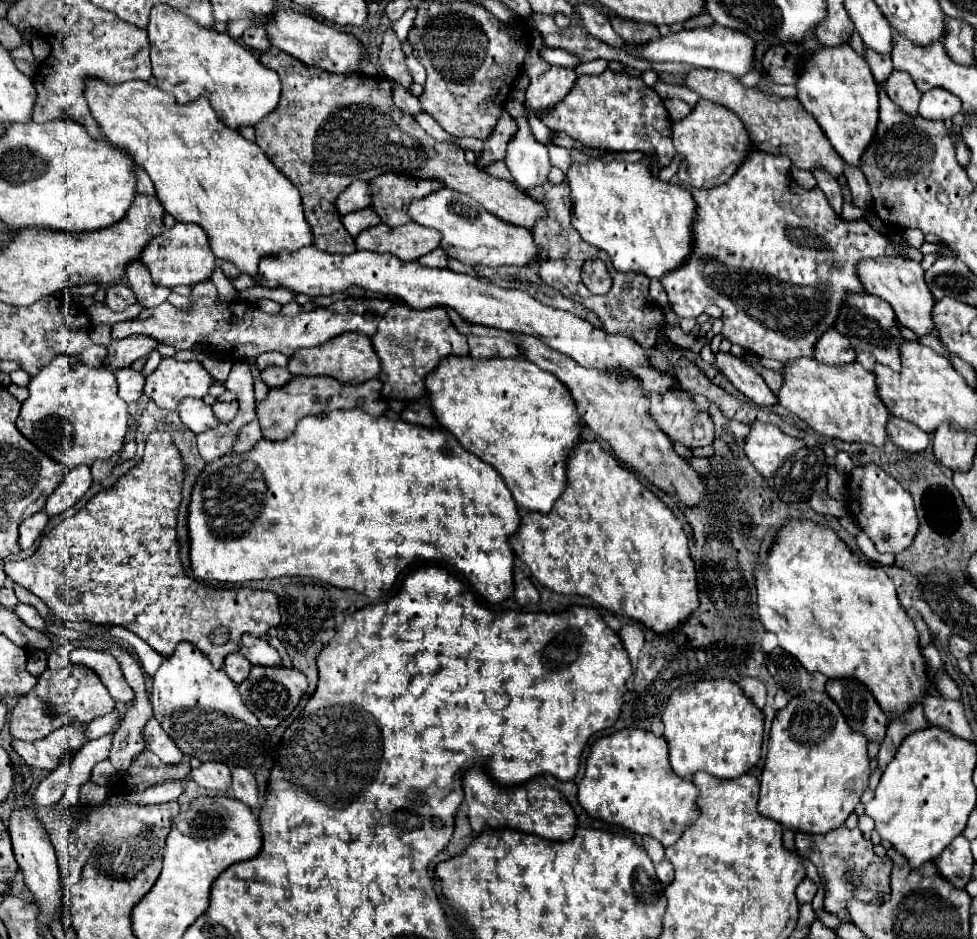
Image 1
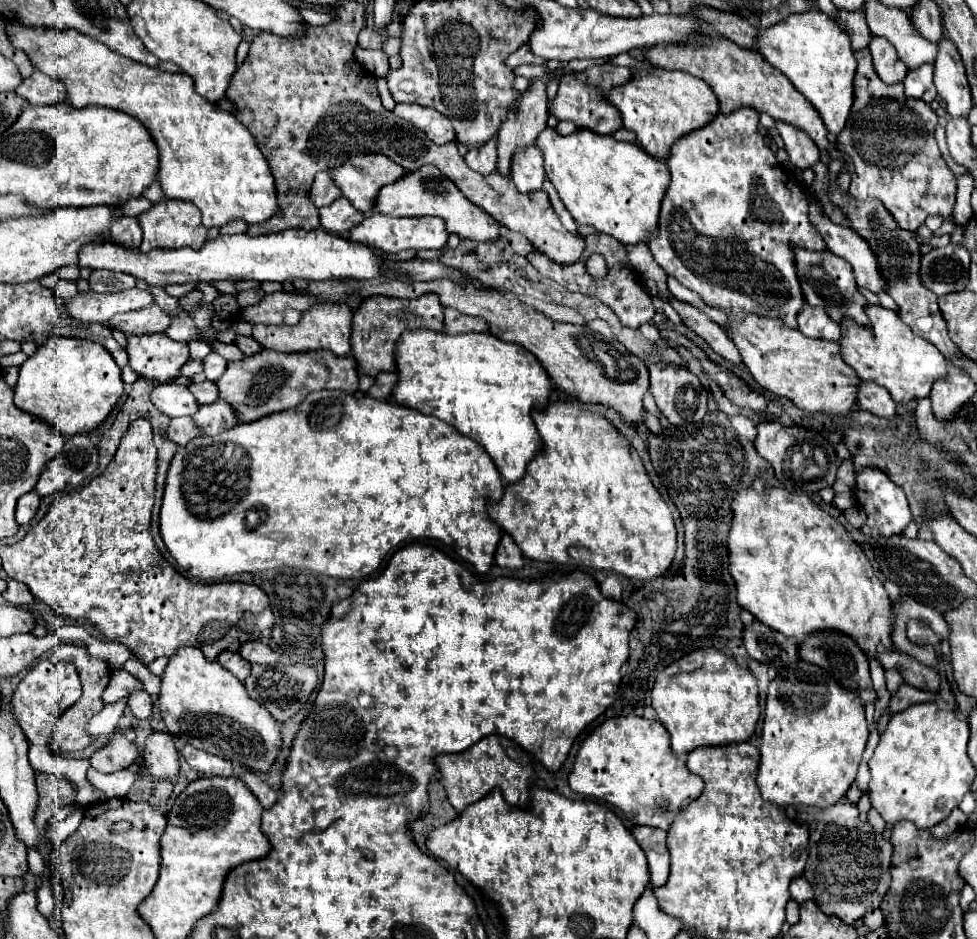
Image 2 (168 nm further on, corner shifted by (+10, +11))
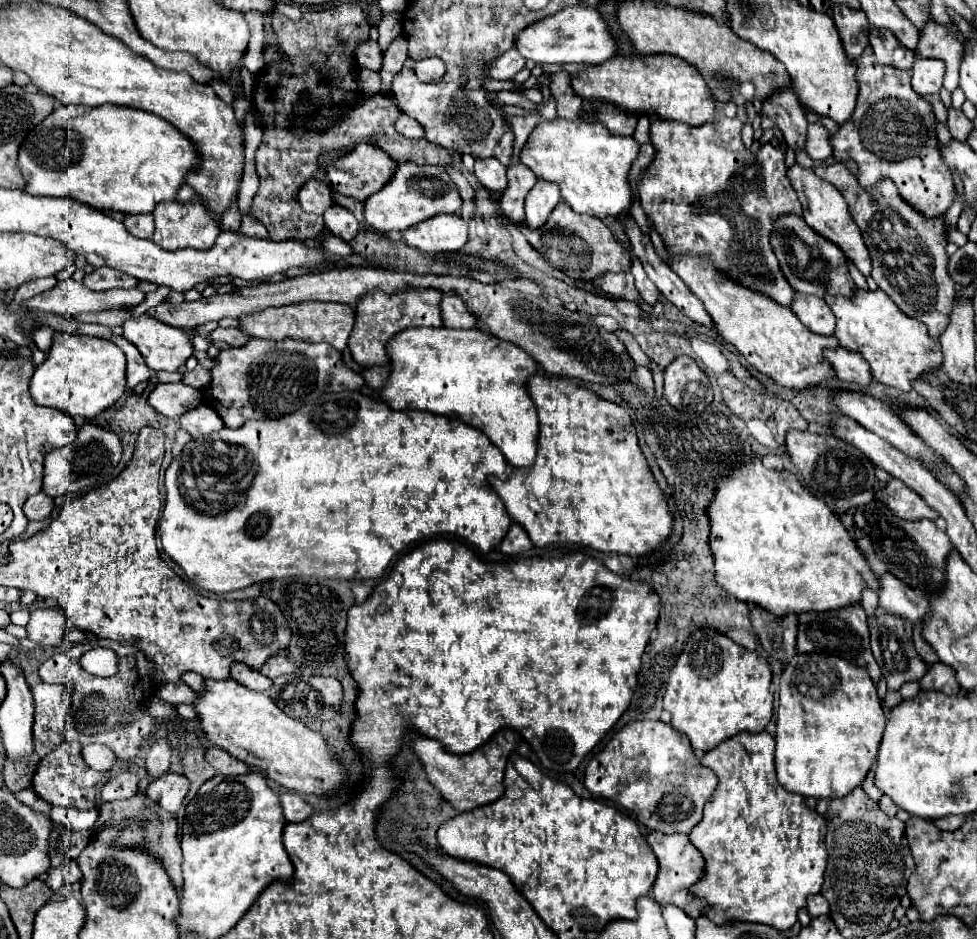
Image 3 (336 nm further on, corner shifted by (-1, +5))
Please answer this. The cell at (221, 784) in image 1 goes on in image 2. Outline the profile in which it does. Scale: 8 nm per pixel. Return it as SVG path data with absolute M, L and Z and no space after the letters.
M186 744L182 748L182 756L184 760L198 772L202 772L204 776L232 776L232 764L220 756L202 752L190 744Z

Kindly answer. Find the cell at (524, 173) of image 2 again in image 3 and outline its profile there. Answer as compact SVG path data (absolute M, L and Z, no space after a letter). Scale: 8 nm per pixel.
M539 180L525 198L525 214L527 214L525 226L527 226L527 230L539 230L547 222L549 214L559 204L559 200L561 200L561 194L557 190L557 184Z

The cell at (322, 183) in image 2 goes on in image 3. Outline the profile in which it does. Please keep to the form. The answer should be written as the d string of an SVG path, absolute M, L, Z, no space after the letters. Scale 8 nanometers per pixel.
M311 178L309 182L305 182L305 186L299 190L297 194L297 202L299 208L303 212L311 212L311 214L323 214L329 206L333 206L333 198L331 198L331 188L315 178Z

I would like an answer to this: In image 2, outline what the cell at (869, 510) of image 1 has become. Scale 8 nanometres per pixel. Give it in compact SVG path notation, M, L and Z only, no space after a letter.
M876 466L864 468L862 472L856 474L856 486L854 486L854 498L856 502L862 506L862 510L866 512L866 522L860 528L868 538L890 538L894 534L900 534L912 520L910 516L910 508L908 508L908 500L902 492L902 488L898 488L896 484L890 484L890 478Z

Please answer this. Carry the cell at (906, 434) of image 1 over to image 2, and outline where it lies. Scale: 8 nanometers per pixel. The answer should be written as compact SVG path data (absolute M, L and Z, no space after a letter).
M860 382L858 388L858 406L878 418L894 418L896 416L896 402L886 392L886 388L878 384Z

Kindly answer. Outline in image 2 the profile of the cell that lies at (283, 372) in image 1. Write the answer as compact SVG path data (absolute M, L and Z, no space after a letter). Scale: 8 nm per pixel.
M236 336L236 346L244 352L244 356L252 356L254 352L262 350L262 346L254 338L246 338L246 336Z

